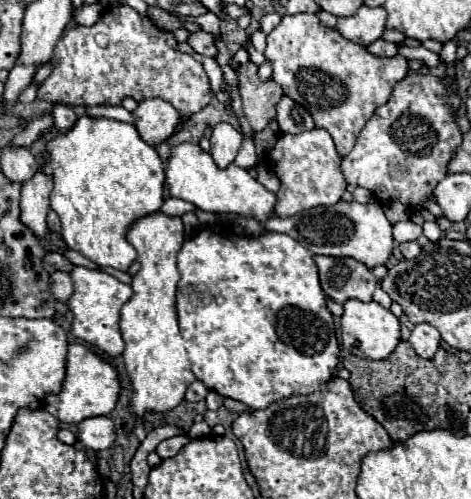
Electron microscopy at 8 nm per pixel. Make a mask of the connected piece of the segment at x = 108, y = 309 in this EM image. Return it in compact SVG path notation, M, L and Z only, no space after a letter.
M74 266L70 276L74 282L74 292L68 300L68 306L74 314L72 334L84 342L108 352L110 356L120 356L124 350L124 340L120 334L120 308L134 294L132 286L116 280L114 276L110 276L102 270L90 270L84 266Z

